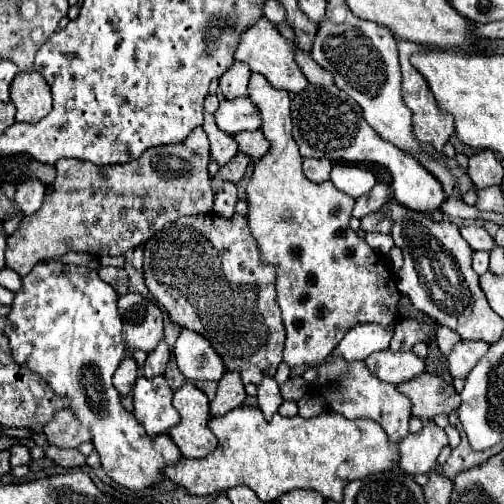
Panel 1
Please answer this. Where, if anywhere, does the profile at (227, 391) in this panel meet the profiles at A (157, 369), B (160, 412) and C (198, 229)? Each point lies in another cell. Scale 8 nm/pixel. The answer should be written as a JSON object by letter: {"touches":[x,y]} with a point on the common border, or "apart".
{"A":"apart","B":"apart","C":{"touches":[239,375]}}

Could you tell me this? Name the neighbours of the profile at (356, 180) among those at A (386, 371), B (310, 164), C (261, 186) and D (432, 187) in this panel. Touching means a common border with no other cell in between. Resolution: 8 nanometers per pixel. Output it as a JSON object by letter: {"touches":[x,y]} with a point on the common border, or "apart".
{"A":"apart","B":{"touches":[330,171]},"C":{"touches":[341,190]},"D":{"touches":[349,163]}}

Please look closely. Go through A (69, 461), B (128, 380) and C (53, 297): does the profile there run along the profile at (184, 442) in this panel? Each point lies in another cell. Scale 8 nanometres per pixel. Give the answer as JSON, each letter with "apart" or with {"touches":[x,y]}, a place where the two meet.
{"A":"apart","B":"apart","C":{"touches":[175,445]}}

